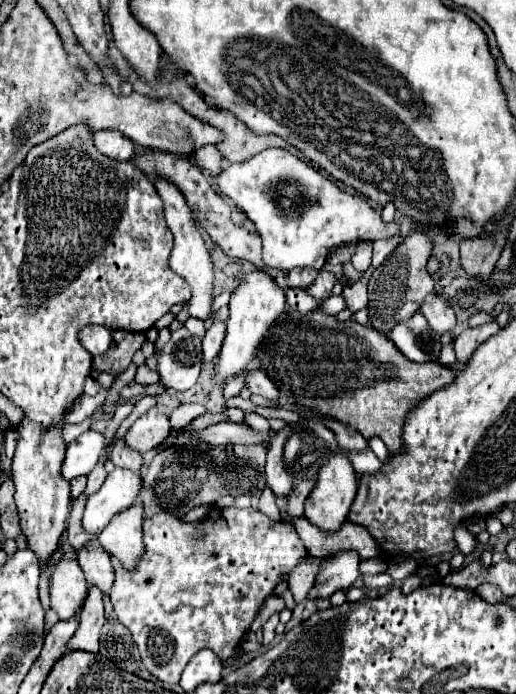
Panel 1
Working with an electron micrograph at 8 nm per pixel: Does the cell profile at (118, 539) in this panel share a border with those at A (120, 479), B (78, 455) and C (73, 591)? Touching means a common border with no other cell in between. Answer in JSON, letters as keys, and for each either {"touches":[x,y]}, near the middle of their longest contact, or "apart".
{"A":{"touches":[113,517]},"B":"apart","C":"apart"}

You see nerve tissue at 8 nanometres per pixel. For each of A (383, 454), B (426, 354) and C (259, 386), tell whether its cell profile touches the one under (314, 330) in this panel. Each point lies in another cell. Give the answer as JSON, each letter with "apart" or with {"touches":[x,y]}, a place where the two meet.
{"A":{"touches":[383,442]},"B":{"touches":[405,355]},"C":{"touches":[272,381]}}

